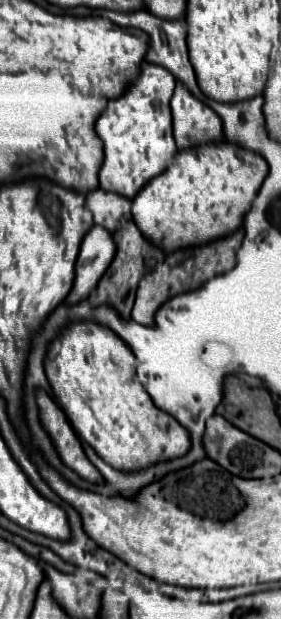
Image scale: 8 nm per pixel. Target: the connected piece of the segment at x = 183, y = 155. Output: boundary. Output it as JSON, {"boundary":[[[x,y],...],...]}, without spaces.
{"boundary":[[[229,140],[177,150],[169,168],[151,178],[133,198],[133,220],[145,238],[165,252],[205,244],[235,232],[243,224],[243,216],[265,176],[265,158]]]}

